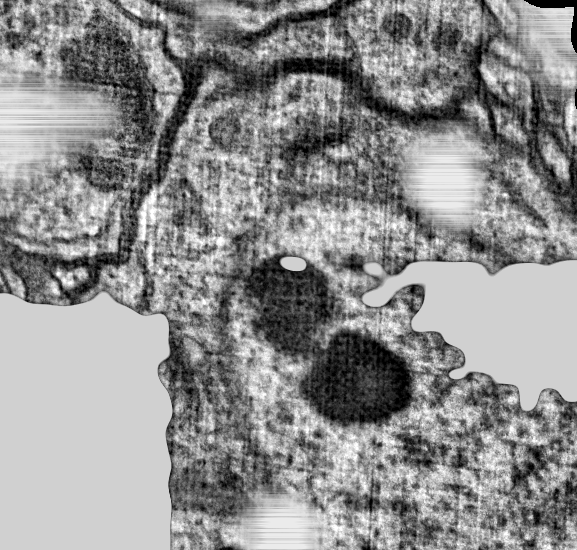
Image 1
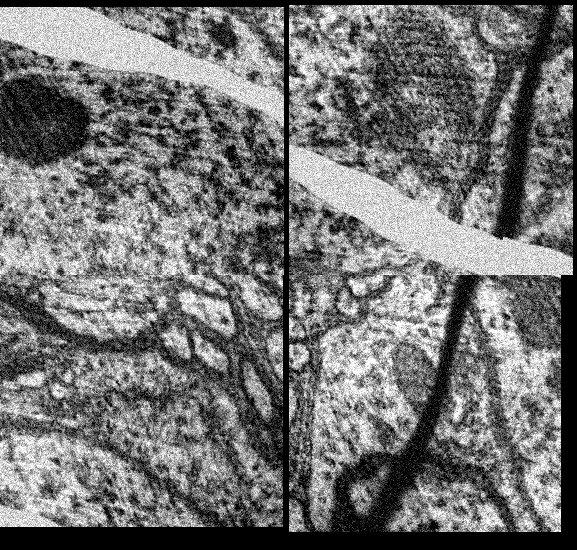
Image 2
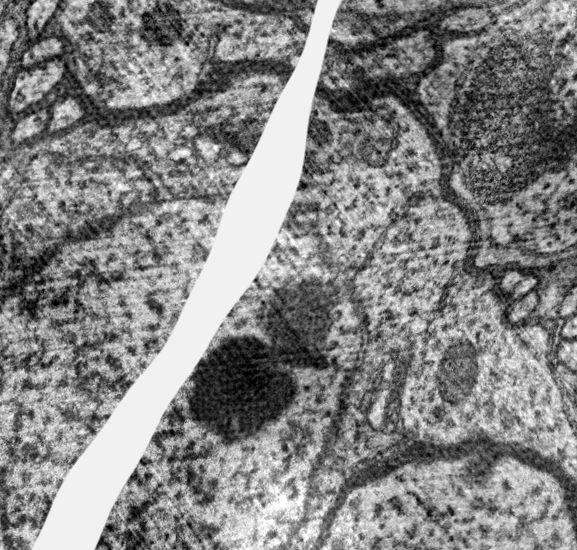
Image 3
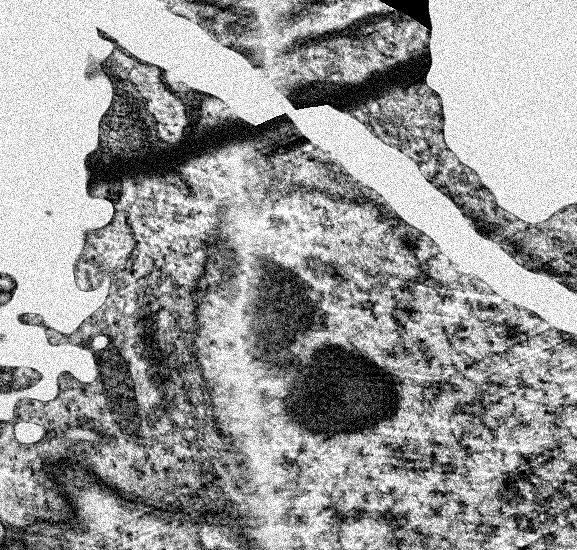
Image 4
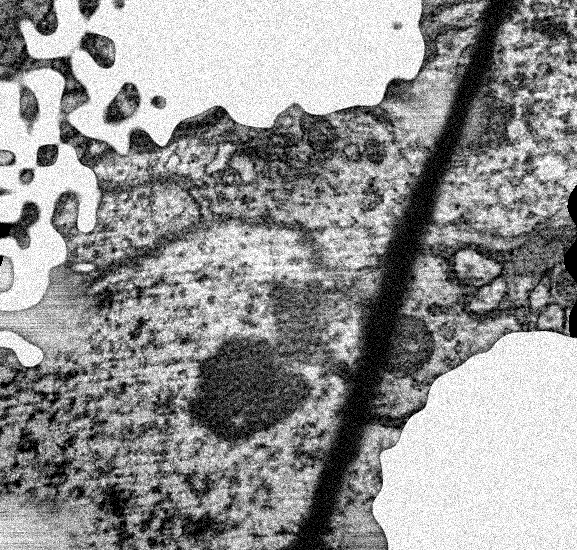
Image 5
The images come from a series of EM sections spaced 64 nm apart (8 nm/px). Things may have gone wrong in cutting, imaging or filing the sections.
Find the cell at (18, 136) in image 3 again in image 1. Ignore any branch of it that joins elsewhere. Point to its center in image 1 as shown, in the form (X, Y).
(507, 124)

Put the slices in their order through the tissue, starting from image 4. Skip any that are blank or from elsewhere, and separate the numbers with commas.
4, 1, 2, 3, 5

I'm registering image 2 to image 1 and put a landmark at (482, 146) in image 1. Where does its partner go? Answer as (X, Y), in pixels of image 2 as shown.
(179, 367)

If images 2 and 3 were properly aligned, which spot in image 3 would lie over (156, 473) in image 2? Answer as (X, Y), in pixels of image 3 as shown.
(82, 219)

